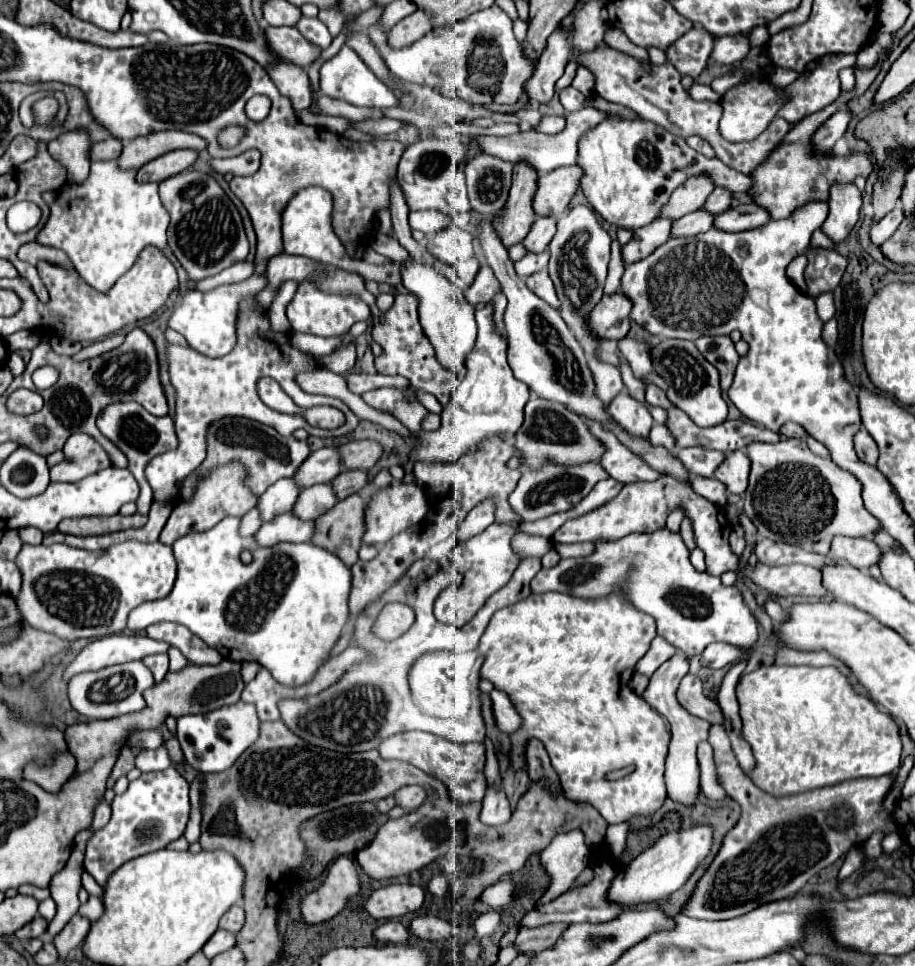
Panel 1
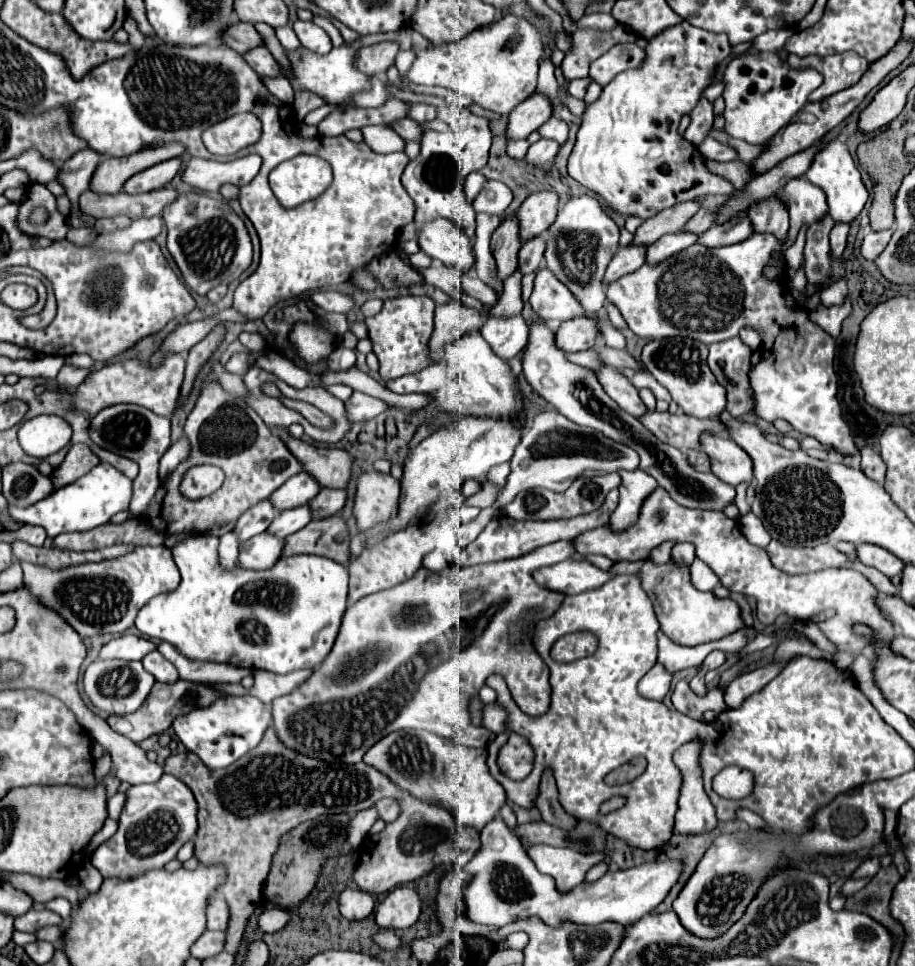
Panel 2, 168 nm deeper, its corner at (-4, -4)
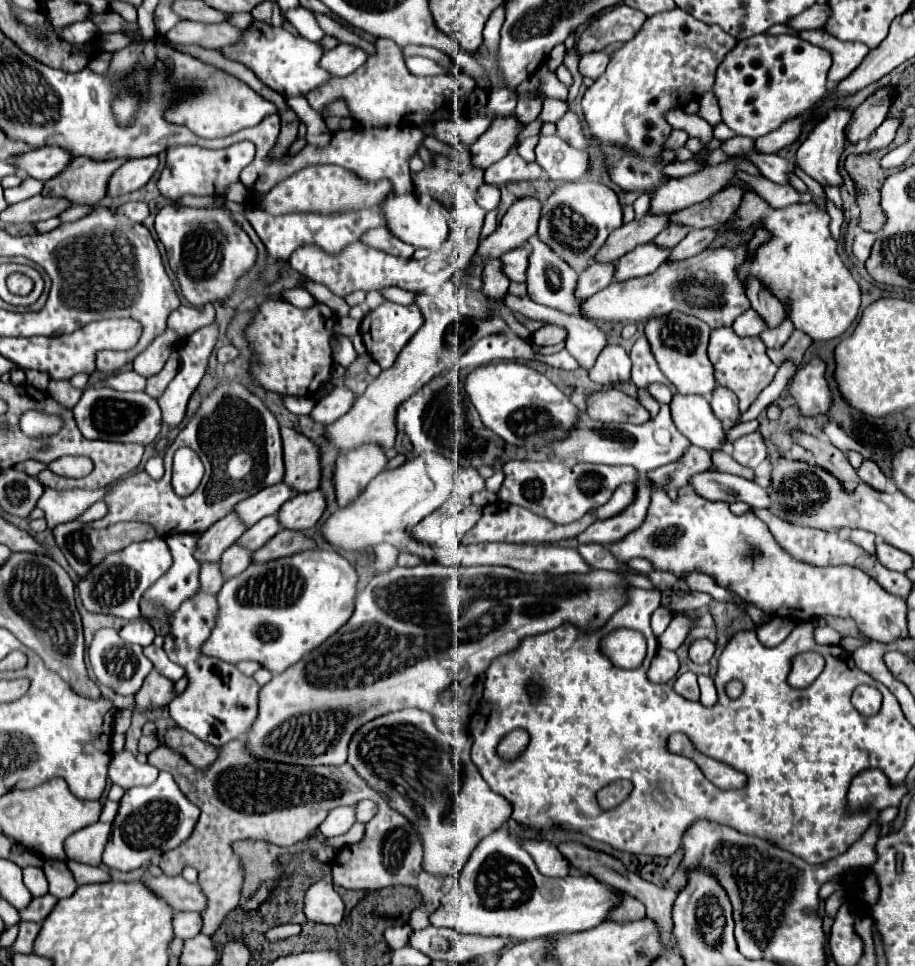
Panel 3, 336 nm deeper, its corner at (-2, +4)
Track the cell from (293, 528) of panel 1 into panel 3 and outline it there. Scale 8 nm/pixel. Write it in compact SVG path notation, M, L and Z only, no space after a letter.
M233 544L229 550L225 550L225 554L221 556L221 574L223 578L233 578L237 574L241 574L249 564L251 564L251 550L245 550L237 544Z

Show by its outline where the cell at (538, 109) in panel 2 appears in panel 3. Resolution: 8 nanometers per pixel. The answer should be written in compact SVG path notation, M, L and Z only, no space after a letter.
M501 118L495 120L487 132L481 134L481 138L471 144L471 164L475 168L487 170L491 164L499 162L503 156L507 156L509 148L517 140L517 134L521 132L521 126L515 118Z

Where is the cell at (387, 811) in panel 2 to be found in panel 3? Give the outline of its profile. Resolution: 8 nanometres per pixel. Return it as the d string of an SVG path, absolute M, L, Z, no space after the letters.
M363 800L363 802L355 804L355 808L357 808L357 822L363 822L363 824L369 822L377 812L377 806L371 800Z

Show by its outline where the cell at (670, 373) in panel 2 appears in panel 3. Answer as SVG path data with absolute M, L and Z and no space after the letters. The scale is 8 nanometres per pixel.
M673 310L673 314L663 314L661 318L649 318L649 322L645 324L645 336L649 338L655 360L659 362L663 374L675 384L677 392L709 396L717 386L713 366L707 358L709 334L711 328L705 322L693 318L691 314L681 314L679 310Z

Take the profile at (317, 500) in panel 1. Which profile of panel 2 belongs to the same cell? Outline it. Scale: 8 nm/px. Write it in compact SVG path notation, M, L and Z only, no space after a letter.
M305 504L305 506L297 506L297 508L291 508L291 510L283 510L269 526L269 532L279 536L279 538L285 538L301 528L305 528L309 522L313 520L313 514L311 514L311 506Z

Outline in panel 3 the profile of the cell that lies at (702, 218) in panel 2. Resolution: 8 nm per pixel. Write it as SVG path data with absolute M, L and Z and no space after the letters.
M669 226L669 228L665 228L663 232L659 232L651 242L653 242L655 246L673 248L675 244L679 244L679 242L685 238L687 232L689 232L687 226Z

